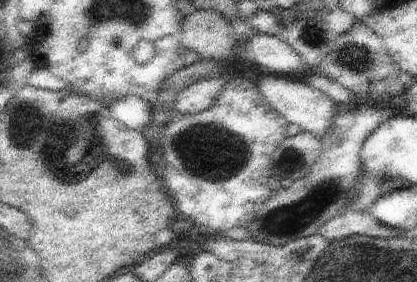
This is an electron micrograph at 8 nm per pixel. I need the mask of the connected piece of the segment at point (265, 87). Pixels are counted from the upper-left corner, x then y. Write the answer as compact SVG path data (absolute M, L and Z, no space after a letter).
M264 72L262 76L261 73L259 76L260 80L256 81L258 91L266 102L270 103L270 106L288 121L289 125L298 125L301 132L312 133L320 139L327 135L328 129L332 128L335 121L339 106L326 93L311 87L310 83L306 84L289 76L276 76Z

